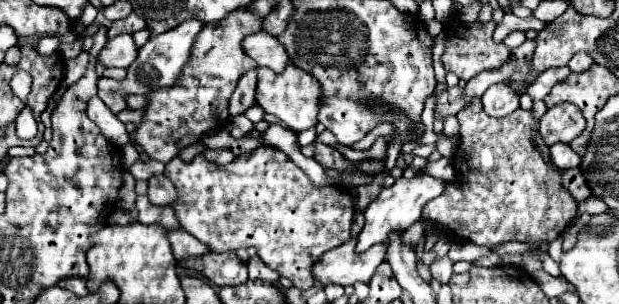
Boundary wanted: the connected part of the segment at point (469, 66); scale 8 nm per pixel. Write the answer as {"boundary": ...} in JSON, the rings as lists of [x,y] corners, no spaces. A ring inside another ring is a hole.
{"boundary":[[[452,21],[448,23],[448,37],[446,37],[446,51],[442,55],[442,63],[446,69],[454,71],[460,79],[468,81],[472,79],[476,73],[484,71],[484,69],[496,69],[496,65],[502,65],[508,57],[510,57],[510,49],[504,45],[496,45],[492,41],[492,31],[494,31],[494,23],[472,23],[468,27],[464,27],[464,23]]]}

